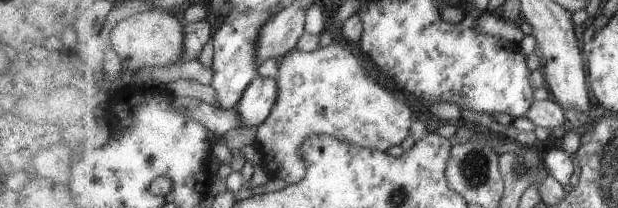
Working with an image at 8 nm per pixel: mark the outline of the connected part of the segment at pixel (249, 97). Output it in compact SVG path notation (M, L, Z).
M257 76L249 84L235 108L240 118L239 127L253 128L263 124L276 105L278 96L279 87L276 78Z

